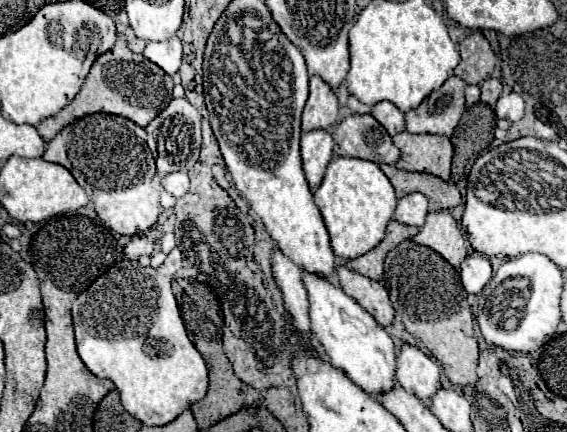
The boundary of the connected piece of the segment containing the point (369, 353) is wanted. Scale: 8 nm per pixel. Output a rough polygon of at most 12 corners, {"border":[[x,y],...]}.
{"border":[[304,272],[312,336],[370,396],[396,386],[394,342],[342,288]]}

